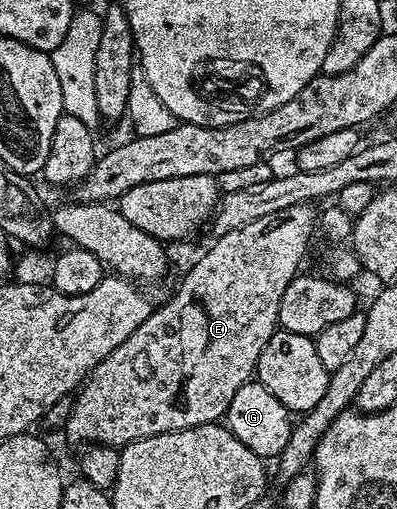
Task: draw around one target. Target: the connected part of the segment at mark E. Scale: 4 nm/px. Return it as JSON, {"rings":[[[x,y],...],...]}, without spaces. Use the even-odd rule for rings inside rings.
{"rings":[[[308,204],[291,206],[282,212],[262,216],[262,220],[254,220],[254,224],[246,224],[234,232],[219,235],[215,239],[216,243],[189,268],[188,275],[181,280],[180,287],[176,290],[176,295],[165,306],[157,305],[150,317],[130,337],[122,340],[122,344],[118,344],[118,348],[114,348],[114,352],[110,352],[110,356],[106,356],[106,360],[99,362],[93,368],[92,373],[84,379],[72,402],[72,411],[68,414],[68,421],[62,426],[62,430],[68,433],[69,440],[84,442],[83,444],[122,448],[134,440],[142,440],[166,432],[178,432],[211,422],[219,423],[228,413],[230,400],[234,400],[234,392],[238,392],[238,388],[242,388],[242,384],[246,384],[255,375],[258,356],[270,340],[270,336],[276,333],[278,329],[282,292],[286,292],[286,288],[290,288],[290,284],[301,273],[300,265],[304,262],[304,253],[308,250],[308,241],[311,240],[312,230],[314,234],[314,227],[318,222],[317,215],[315,213],[312,215],[311,209],[313,207]]]}

